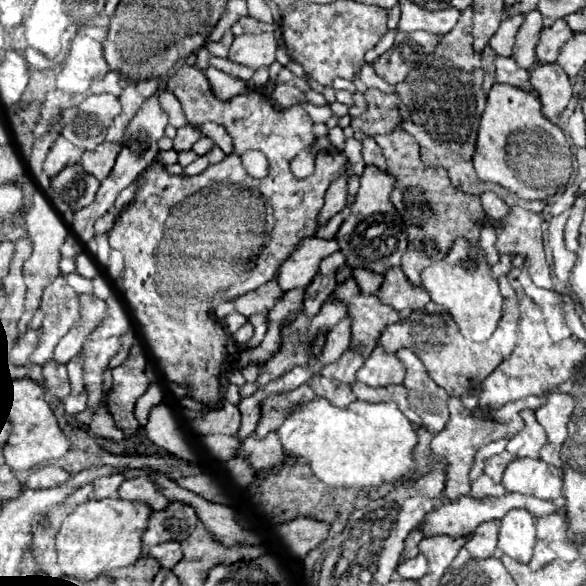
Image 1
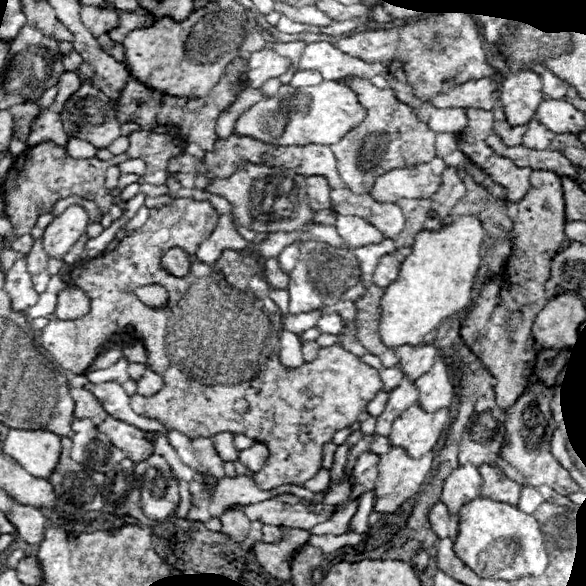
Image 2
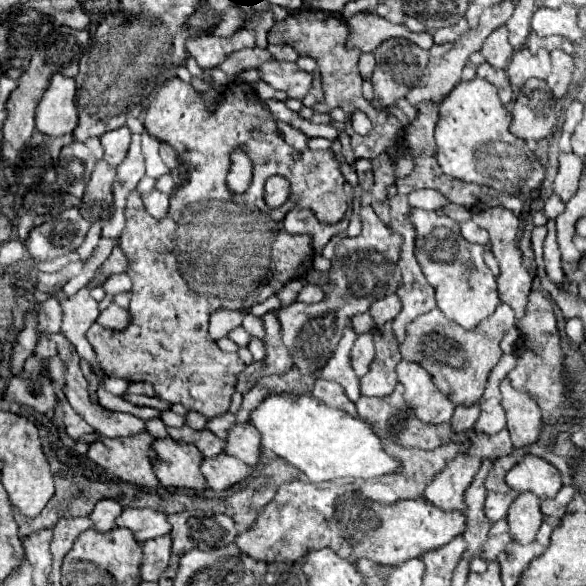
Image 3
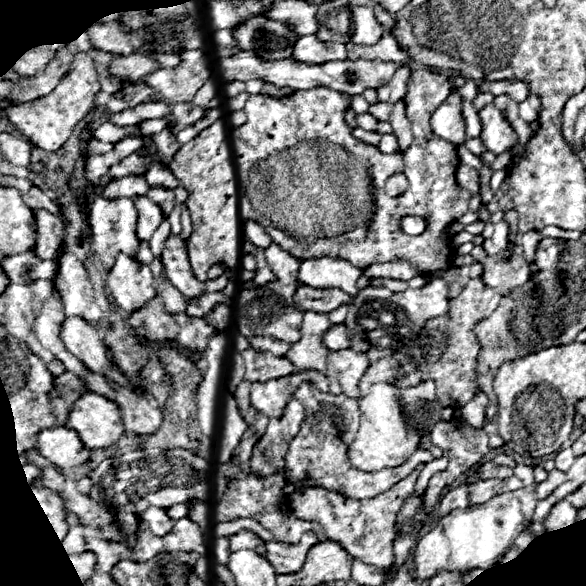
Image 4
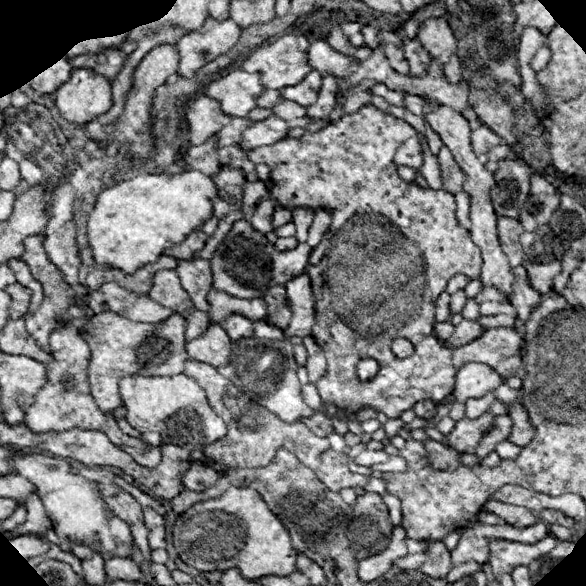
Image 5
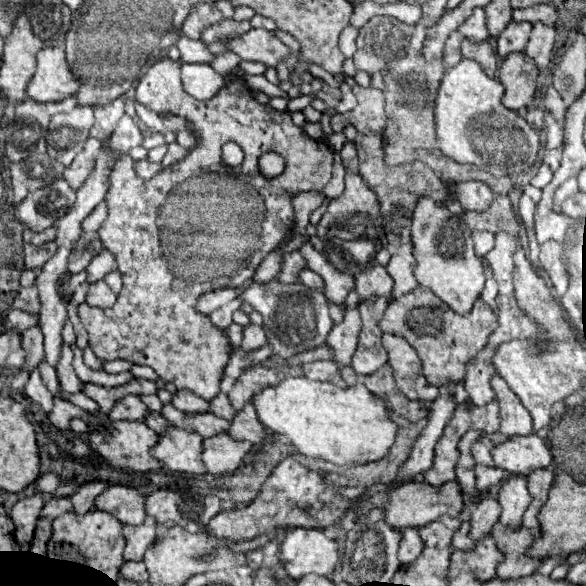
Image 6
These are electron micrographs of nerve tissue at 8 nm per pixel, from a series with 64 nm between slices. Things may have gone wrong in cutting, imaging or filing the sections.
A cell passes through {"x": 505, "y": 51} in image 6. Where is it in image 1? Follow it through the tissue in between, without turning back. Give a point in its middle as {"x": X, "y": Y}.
{"x": 551, "y": 39}

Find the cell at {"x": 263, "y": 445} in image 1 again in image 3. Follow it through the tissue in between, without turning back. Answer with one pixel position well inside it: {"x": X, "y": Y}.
{"x": 245, "y": 442}

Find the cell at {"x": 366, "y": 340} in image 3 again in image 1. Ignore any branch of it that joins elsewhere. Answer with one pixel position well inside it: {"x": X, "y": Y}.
{"x": 345, "y": 370}

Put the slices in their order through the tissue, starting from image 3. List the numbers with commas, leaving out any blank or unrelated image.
3, 2, 6, 5, 4, 1

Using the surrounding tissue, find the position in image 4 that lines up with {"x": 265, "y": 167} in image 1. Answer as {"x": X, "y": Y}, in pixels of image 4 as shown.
{"x": 399, "y": 197}

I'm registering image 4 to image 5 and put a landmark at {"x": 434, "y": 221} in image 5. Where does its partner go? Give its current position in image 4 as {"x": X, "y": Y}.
{"x": 277, "y": 119}

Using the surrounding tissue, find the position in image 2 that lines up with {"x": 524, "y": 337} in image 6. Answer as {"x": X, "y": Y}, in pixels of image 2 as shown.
{"x": 411, "y": 61}

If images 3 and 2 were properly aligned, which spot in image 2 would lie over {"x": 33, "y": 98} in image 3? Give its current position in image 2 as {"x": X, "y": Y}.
{"x": 20, "y": 476}

